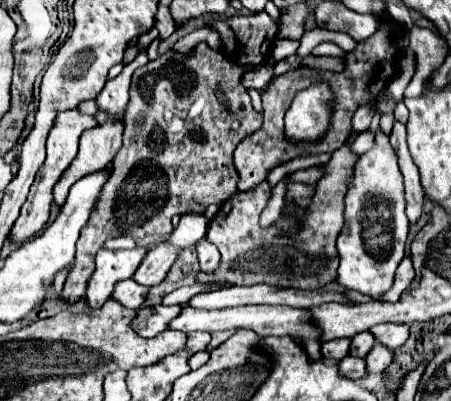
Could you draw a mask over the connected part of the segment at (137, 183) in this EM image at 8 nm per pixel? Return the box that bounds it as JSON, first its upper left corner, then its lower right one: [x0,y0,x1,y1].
[61,42,263,304]

